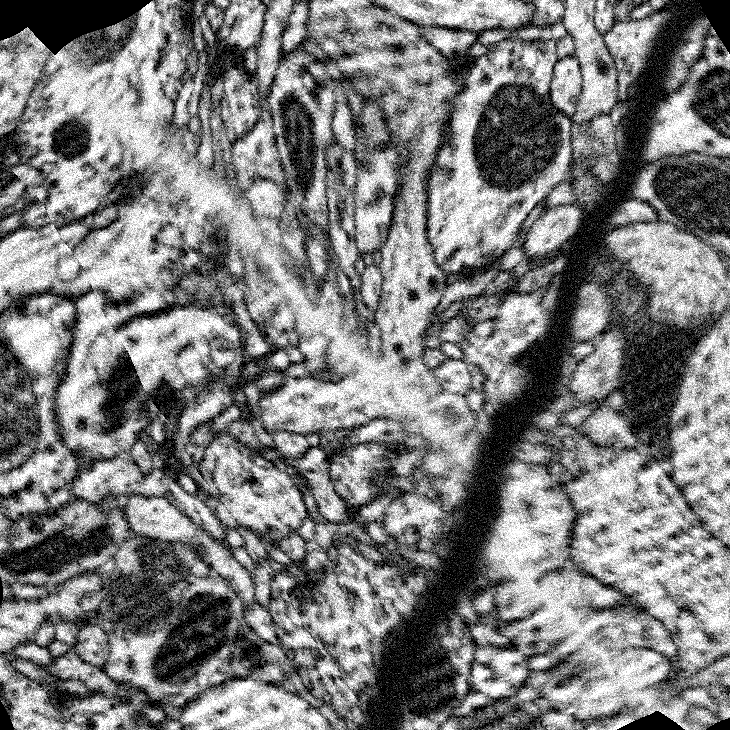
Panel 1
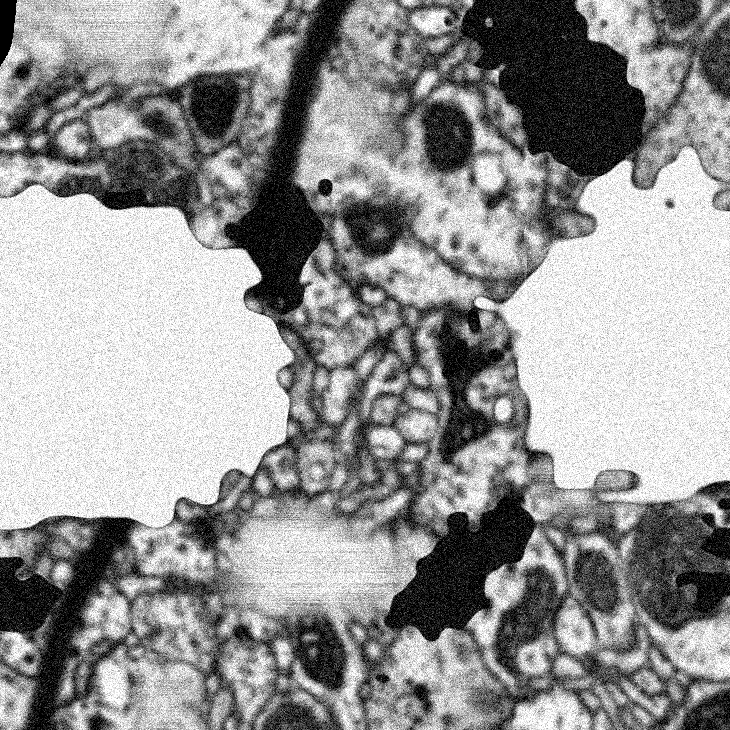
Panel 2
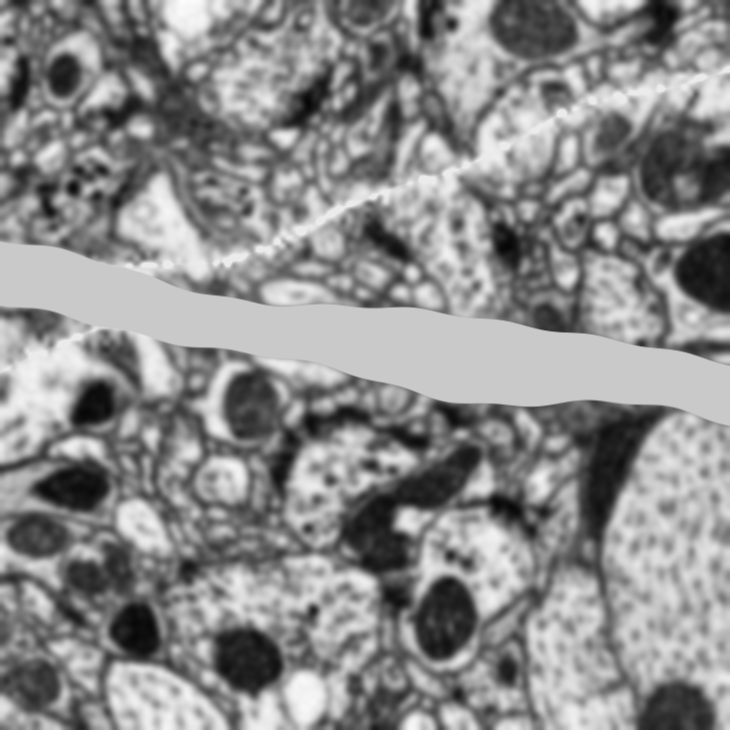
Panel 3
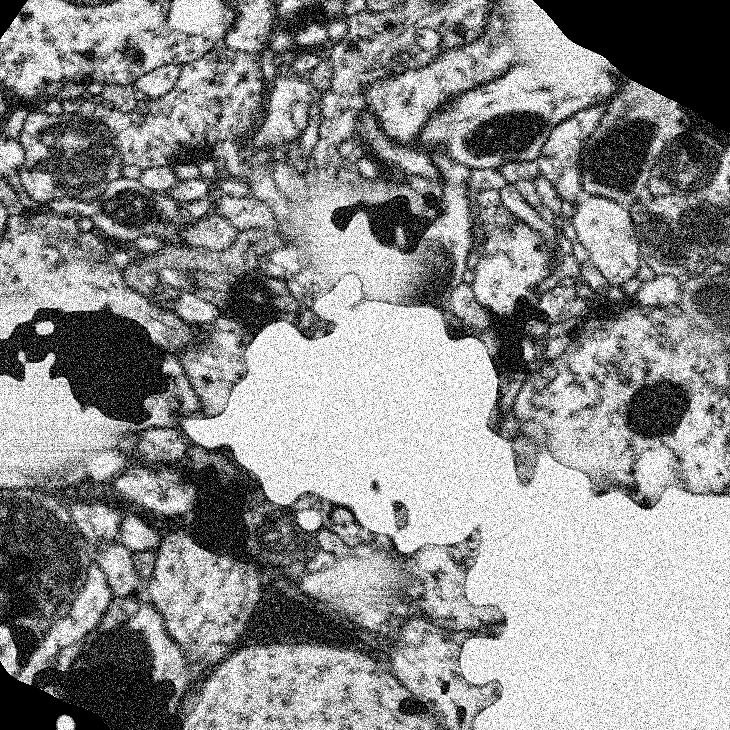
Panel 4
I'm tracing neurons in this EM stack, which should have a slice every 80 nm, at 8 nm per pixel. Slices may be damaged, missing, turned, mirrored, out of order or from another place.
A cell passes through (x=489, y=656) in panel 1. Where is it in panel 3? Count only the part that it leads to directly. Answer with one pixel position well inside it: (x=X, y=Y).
(x=415, y=726)

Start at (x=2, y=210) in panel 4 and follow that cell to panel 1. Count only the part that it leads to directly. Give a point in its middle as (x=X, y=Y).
(x=496, y=8)

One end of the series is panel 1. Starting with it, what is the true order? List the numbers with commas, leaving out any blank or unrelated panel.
1, 2, 4, 3

